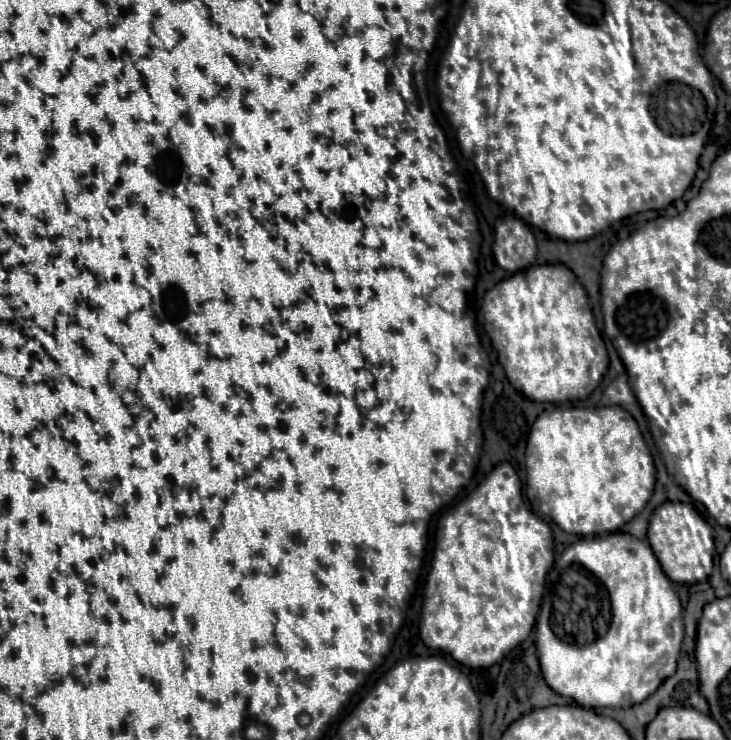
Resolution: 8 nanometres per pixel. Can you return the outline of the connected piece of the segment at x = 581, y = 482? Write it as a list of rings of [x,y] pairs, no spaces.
[[[555,406],[545,410],[535,424],[525,450],[527,498],[539,516],[549,516],[561,530],[579,536],[611,534],[633,520],[649,502],[655,486],[655,466],[635,418],[621,406],[573,408]]]

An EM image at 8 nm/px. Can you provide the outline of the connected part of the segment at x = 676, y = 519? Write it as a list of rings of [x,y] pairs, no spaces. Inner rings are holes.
[[[665,502],[661,504],[649,522],[647,540],[657,556],[663,572],[677,584],[697,584],[711,575],[715,544],[710,524],[691,504],[682,502]]]

